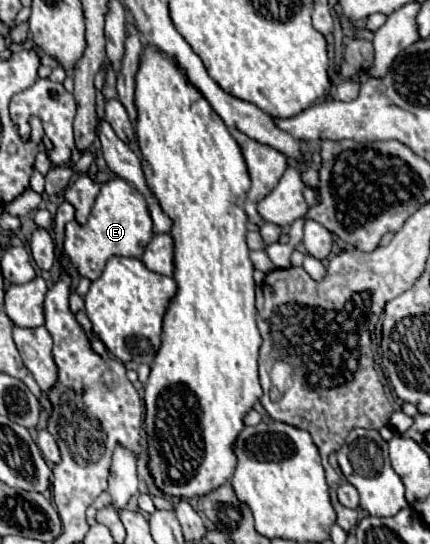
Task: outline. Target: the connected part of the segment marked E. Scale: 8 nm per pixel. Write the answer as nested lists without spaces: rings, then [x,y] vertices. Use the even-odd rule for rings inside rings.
[[[115,177],[109,183],[101,185],[101,191],[95,199],[87,225],[81,227],[77,221],[67,223],[65,251],[73,261],[75,271],[81,277],[97,279],[103,273],[109,257],[113,255],[141,257],[151,237],[153,237],[153,221],[143,195],[125,179]]]

